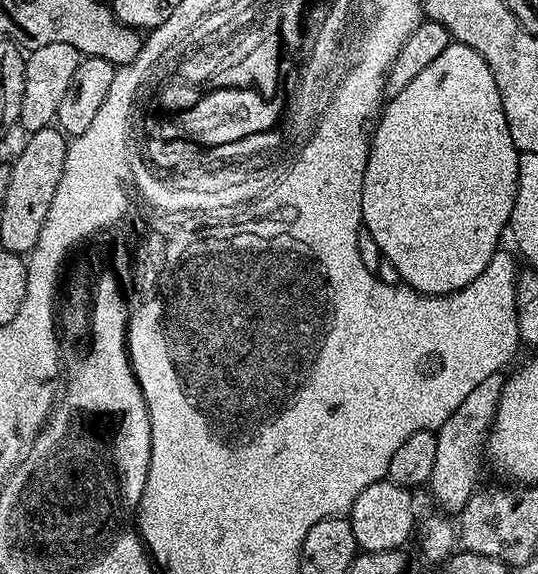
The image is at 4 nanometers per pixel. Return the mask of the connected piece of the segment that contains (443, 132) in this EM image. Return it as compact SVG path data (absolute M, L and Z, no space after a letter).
M449 42L446 50L410 82L401 92L395 93L391 97L392 101L383 105L378 119L374 124L374 131L370 136L368 146L368 161L366 162L366 174L362 182L362 210L360 218L362 228L365 233L372 235L372 240L376 243L375 251L383 259L389 260L396 265L401 281L407 287L424 296L445 296L451 292L462 290L486 270L486 266L492 261L492 257L497 255L500 244L500 235L505 234L509 227L511 212L514 210L516 191L520 185L520 158L521 153L516 151L514 142L510 138L510 126L506 126L506 114L502 106L502 94L498 94L498 85L494 83L494 74L490 74L490 66L474 50L465 44Z

